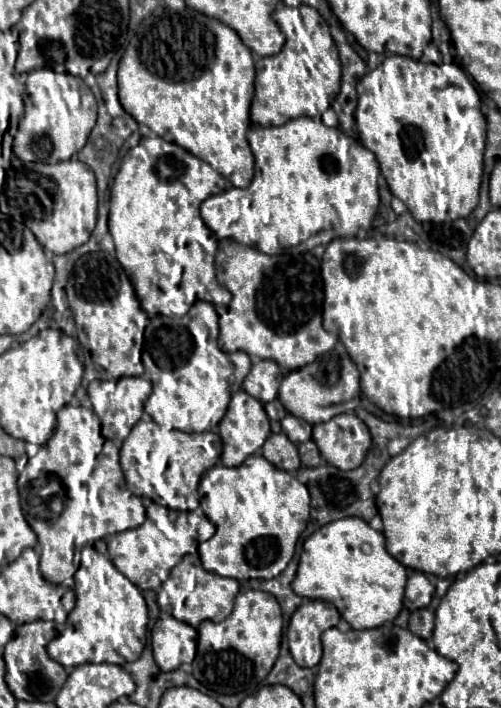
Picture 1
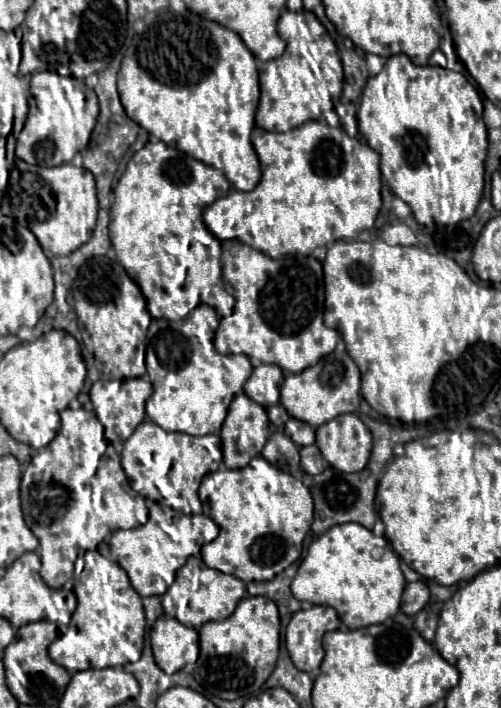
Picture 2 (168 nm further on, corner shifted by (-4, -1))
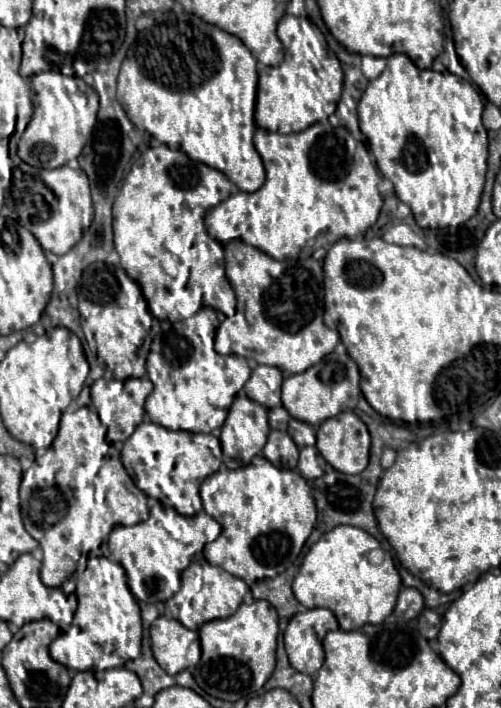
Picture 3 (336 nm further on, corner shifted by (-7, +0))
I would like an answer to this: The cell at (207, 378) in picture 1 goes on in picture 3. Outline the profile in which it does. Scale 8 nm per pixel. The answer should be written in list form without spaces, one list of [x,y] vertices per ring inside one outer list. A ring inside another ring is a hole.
[[[203,306],[192,319],[174,325],[170,333],[194,333],[198,345],[190,345],[190,355],[186,363],[178,363],[178,345],[176,345],[176,365],[166,363],[166,357],[159,352],[150,352],[146,369],[147,376],[154,383],[154,391],[146,397],[145,411],[152,423],[166,429],[184,429],[190,433],[212,433],[220,429],[228,407],[236,393],[250,379],[250,365],[244,357],[238,355],[220,355],[214,351],[214,338],[220,322],[214,309]]]

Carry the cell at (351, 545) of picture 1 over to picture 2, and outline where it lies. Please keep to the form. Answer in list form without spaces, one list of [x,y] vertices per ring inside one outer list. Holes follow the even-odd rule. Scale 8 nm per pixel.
[[[337,524],[319,536],[307,550],[293,582],[291,592],[297,600],[337,610],[339,620],[347,628],[363,628],[381,624],[399,612],[405,576],[397,554],[385,538],[375,536],[361,524]]]

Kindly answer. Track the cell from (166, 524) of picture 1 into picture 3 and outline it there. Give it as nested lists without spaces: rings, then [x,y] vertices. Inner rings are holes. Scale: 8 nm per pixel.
[[[150,501],[148,521],[132,527],[114,527],[108,539],[108,549],[122,567],[126,563],[128,587],[138,601],[164,603],[178,591],[180,573],[190,565],[194,556],[201,553],[204,546],[214,541],[220,533],[220,524],[204,511],[188,517],[180,515],[172,507],[162,505],[160,501]]]

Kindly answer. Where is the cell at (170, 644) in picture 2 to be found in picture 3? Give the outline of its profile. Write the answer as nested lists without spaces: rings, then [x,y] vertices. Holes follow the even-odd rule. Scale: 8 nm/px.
[[[160,615],[150,627],[152,653],[158,665],[176,675],[184,669],[195,667],[201,658],[201,645],[196,631],[186,629],[176,619]]]

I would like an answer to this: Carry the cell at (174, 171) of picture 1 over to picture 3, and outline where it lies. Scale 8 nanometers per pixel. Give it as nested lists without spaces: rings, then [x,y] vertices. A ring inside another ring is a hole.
[[[166,145],[150,147],[132,165],[120,195],[114,201],[114,247],[126,273],[138,283],[148,308],[158,320],[176,323],[196,314],[203,306],[211,307],[226,317],[236,312],[236,297],[225,275],[223,245],[212,239],[204,227],[204,215],[210,207],[222,203],[232,193],[230,179],[204,163],[192,161],[182,151]]]

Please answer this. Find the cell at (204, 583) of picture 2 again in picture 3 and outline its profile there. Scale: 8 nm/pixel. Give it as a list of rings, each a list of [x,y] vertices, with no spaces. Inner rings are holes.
[[[196,557],[190,563],[190,567],[182,573],[180,591],[167,600],[165,606],[167,612],[180,621],[184,627],[198,631],[202,627],[202,623],[206,623],[206,621],[224,619],[224,617],[234,615],[238,605],[242,603],[246,591],[248,591],[248,585],[242,579],[230,575],[222,567],[210,565],[204,557]]]

